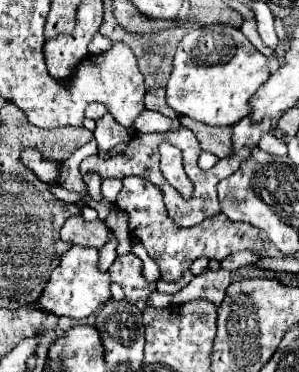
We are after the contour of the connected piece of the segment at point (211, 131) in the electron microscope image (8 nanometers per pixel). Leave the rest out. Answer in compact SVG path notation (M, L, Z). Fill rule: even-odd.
M180 117L180 123L196 135L196 139L200 141L204 151L210 151L220 159L230 153L232 127L210 127L210 125L198 123L198 121L188 119L188 117Z

